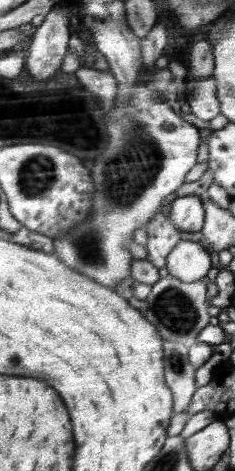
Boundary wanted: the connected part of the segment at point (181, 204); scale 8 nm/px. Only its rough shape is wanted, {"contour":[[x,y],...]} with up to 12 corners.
{"contour":[[172,199],[169,220],[178,231],[196,233],[205,223],[204,199]]}

